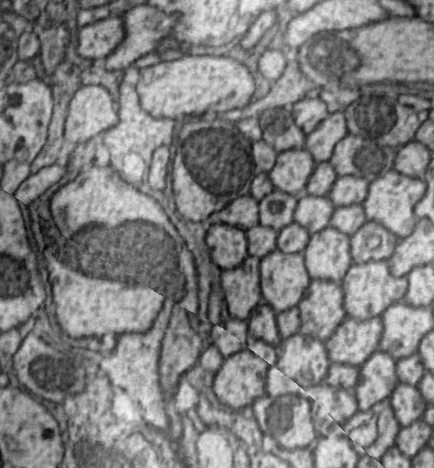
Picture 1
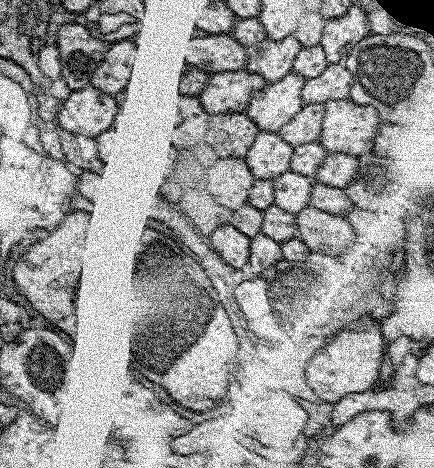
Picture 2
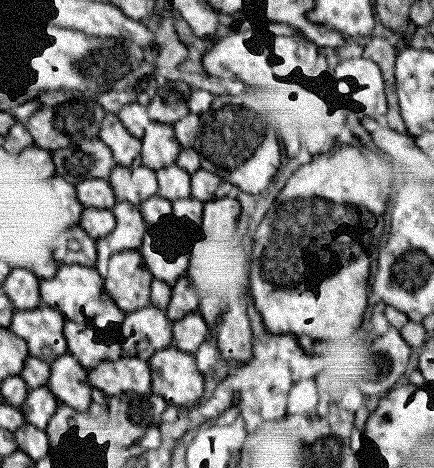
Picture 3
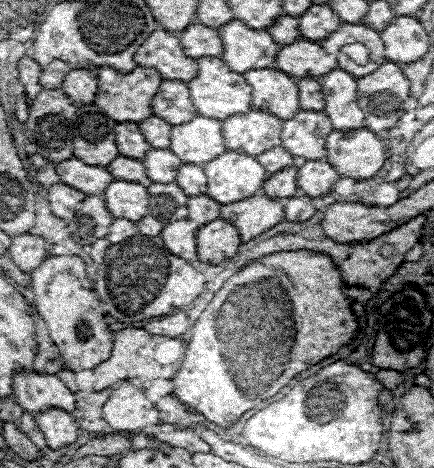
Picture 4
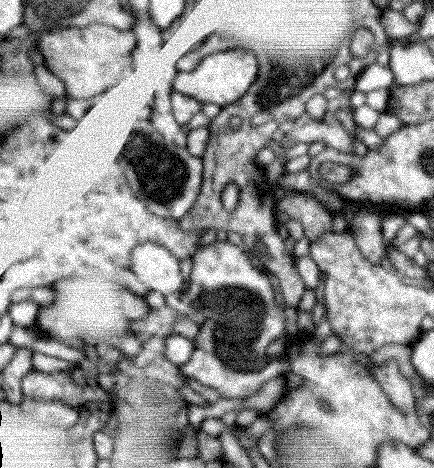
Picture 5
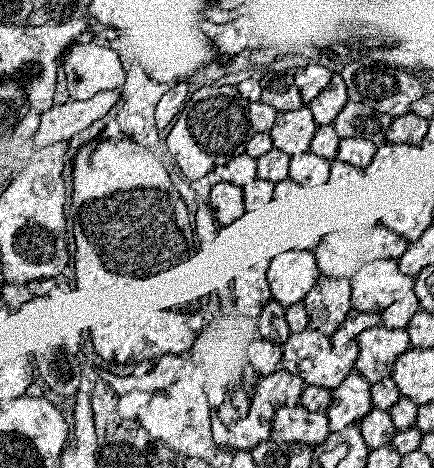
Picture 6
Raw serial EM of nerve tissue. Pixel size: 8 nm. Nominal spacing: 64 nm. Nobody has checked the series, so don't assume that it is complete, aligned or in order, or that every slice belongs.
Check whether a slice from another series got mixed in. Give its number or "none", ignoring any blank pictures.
5

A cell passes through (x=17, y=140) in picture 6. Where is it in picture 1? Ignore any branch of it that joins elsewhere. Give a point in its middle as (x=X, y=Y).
(x=16, y=172)

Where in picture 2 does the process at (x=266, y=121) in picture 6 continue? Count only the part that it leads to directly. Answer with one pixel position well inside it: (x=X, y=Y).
(x=326, y=267)

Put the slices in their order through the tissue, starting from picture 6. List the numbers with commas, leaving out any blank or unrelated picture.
6, 2, 3, 1, 4

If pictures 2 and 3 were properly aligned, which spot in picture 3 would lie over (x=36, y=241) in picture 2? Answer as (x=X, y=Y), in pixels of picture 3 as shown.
(x=309, y=344)

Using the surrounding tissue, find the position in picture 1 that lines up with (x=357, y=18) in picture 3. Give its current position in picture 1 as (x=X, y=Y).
(x=94, y=46)

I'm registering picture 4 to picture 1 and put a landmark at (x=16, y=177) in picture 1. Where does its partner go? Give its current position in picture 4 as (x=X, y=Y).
(x=212, y=461)

